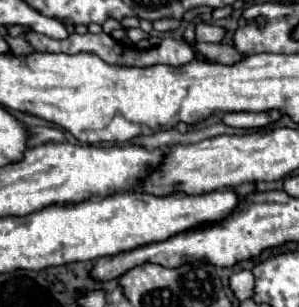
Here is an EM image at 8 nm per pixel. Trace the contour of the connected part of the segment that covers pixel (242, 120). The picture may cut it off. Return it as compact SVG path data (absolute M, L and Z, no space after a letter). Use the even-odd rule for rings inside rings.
M269 111L269 113L225 113L223 115L225 125L239 127L239 129L263 129L267 125L273 125L279 119L281 119L279 111Z

